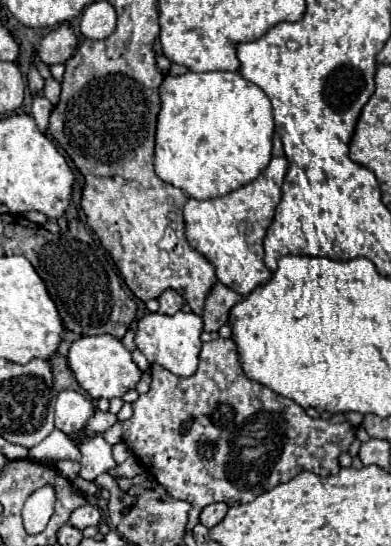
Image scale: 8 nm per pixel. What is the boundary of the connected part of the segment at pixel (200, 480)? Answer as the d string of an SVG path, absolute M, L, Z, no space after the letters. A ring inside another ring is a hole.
M216 339L204 343L198 371L192 377L178 377L160 365L152 365L150 375L150 391L132 403L134 415L122 423L122 439L126 447L142 461L142 465L156 477L156 481L164 485L170 497L188 501L192 505L188 515L188 529L196 525L198 515L206 505L220 501L226 505L254 501L260 493L290 481L302 471L312 471L320 477L338 473L338 455L348 451L356 437L354 427L342 413L332 415L328 421L312 419L292 399L282 397L272 389L248 379L242 371L240 355L232 339ZM242 441L248 443L248 455L238 453L238 445Z

